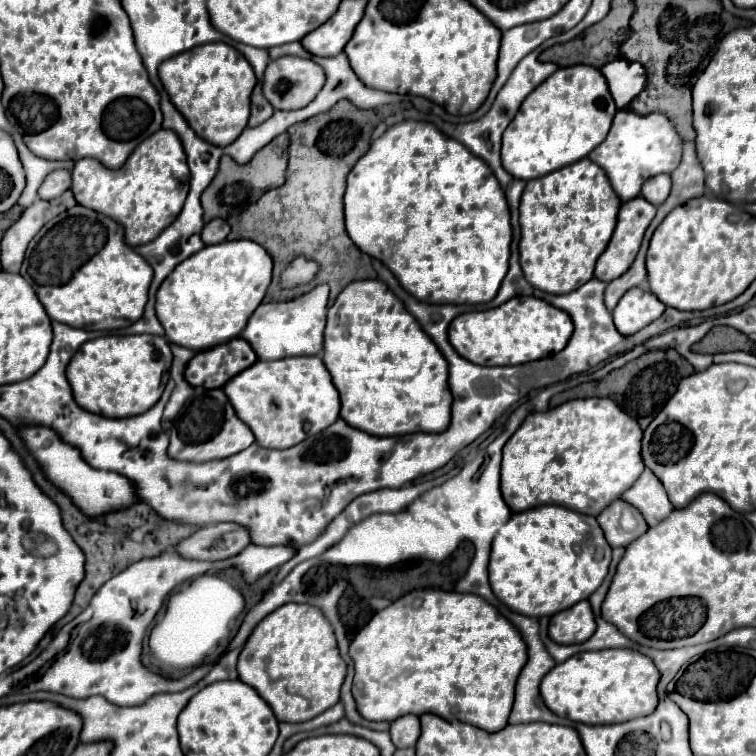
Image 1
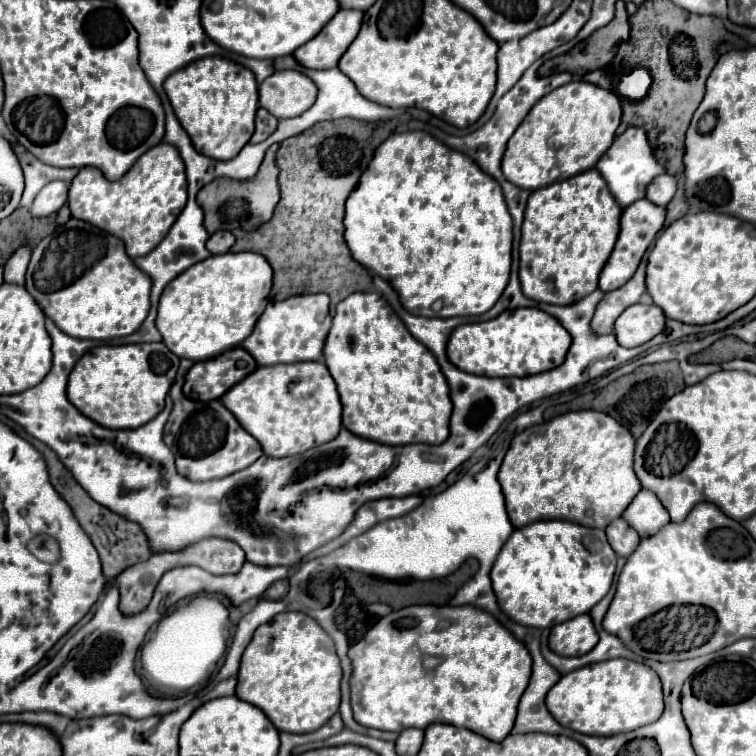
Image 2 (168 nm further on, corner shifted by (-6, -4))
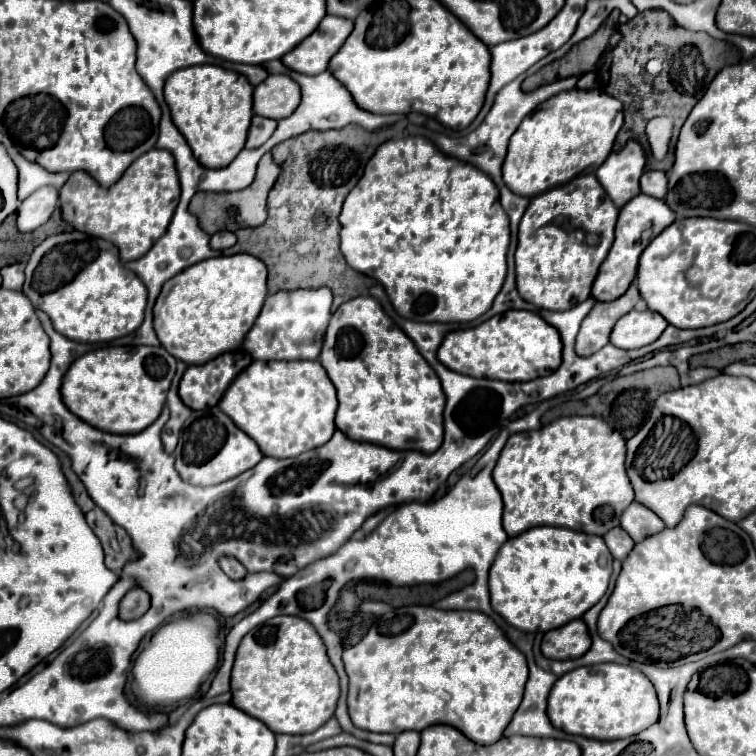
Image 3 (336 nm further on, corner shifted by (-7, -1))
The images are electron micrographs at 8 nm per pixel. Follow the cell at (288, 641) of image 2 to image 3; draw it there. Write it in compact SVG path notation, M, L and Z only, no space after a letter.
M279 615L249 631L235 657L231 675L233 705L261 719L273 733L313 733L335 713L339 677L315 627L301 617Z

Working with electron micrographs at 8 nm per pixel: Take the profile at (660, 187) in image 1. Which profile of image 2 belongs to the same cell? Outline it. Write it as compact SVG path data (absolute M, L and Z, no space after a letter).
M660 174L656 176L648 188L646 188L646 198L658 206L666 206L674 194L676 194L676 188L678 188L678 182L674 176L670 174Z

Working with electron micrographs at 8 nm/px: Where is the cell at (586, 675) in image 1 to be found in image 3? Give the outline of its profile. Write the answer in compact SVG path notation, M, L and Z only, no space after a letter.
M601 663L559 677L549 693L547 715L557 729L589 739L625 739L659 719L659 699L647 675L631 665Z

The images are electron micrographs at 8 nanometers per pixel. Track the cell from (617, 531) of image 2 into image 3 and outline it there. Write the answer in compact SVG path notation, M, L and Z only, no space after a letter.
M615 527L615 529L607 531L607 533L603 535L603 539L605 539L611 555L613 555L615 559L621 559L621 561L629 555L629 551L631 551L633 545L635 545L633 539L629 537L629 533L623 531L621 527Z

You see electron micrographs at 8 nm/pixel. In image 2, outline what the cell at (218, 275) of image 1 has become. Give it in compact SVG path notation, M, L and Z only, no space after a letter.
M228 252L228 254L210 256L194 264L194 268L188 268L186 272L182 272L182 276L176 276L164 288L160 296L156 328L162 334L162 342L178 358L188 358L192 362L210 360L230 348L238 348L252 334L256 320L260 318L260 314L268 304L270 288L272 288L272 268L262 254L254 254L254 252L230 254Z

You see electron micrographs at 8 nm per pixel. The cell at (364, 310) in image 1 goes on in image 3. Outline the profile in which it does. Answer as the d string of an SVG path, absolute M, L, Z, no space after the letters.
M361 295L349 299L333 313L319 361L337 389L339 409L335 415L335 425L349 439L367 441L397 451L419 447L423 453L433 453L441 447L445 409L445 393L441 381L431 365L423 361L423 355L415 349L415 343L391 321L375 297Z

